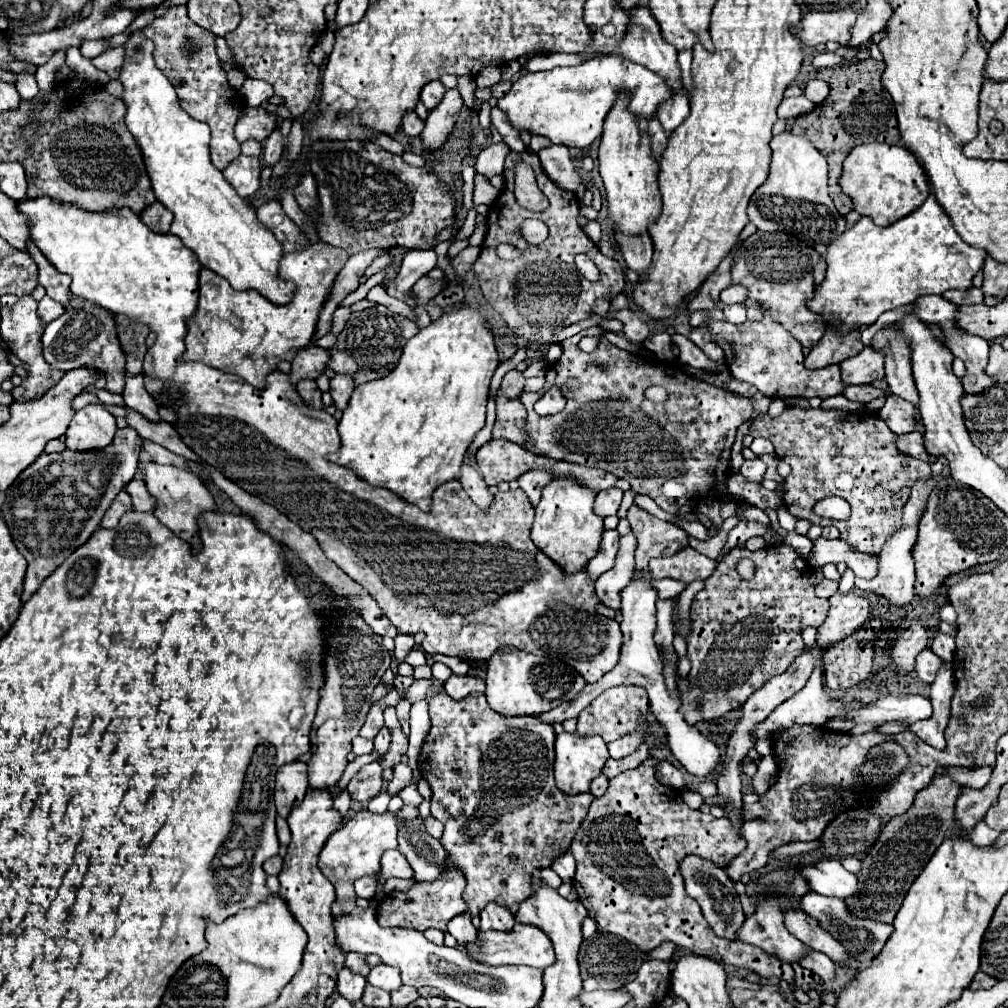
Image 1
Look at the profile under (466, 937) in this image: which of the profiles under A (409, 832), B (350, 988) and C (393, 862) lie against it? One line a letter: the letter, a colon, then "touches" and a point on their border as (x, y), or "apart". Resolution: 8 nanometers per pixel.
A: apart
B: apart
C: apart

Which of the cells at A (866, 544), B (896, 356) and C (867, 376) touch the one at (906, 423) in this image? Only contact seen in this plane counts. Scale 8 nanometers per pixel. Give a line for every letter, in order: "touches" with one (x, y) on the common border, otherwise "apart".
A: touches (886, 424)
B: touches (904, 398)
C: apart

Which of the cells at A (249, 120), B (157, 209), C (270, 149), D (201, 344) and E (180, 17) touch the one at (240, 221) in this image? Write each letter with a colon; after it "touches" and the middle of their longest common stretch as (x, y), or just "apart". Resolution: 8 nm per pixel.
A: apart
B: touches (167, 210)
C: apart
D: touches (257, 289)
E: touches (179, 101)

